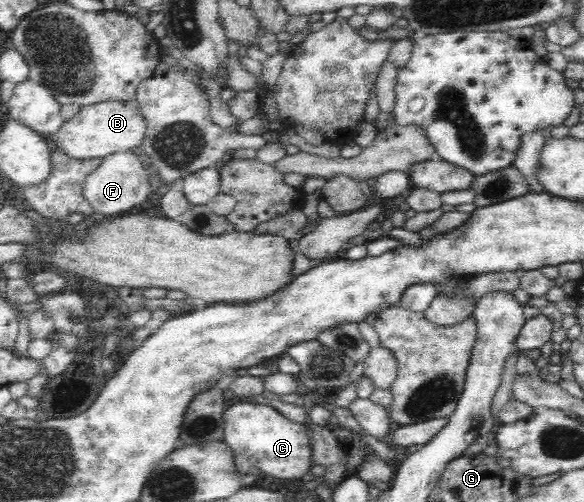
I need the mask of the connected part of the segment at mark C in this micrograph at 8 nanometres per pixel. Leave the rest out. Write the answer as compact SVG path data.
M249 400L235 403L224 411L223 427L222 439L233 454L247 456L252 465L268 476L294 480L308 474L313 467L313 446L307 424L288 420L270 405L254 404Z

